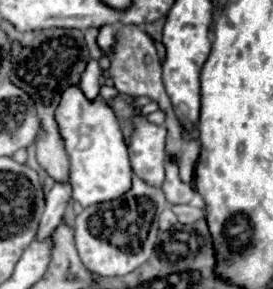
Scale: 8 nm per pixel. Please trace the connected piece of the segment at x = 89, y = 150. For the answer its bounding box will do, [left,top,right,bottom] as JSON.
[55,86,133,208]

